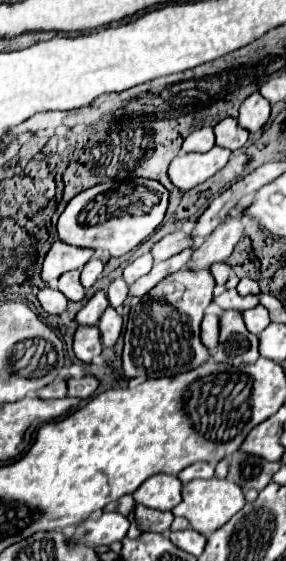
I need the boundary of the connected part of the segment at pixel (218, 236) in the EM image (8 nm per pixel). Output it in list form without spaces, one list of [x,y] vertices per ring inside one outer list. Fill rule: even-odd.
[[[235,208],[235,212],[231,212],[227,222],[215,228],[215,232],[199,248],[195,248],[187,268],[189,270],[209,270],[215,262],[225,262],[229,254],[233,252],[235,244],[239,242],[241,232],[243,232],[241,216],[239,216],[239,208]]]

